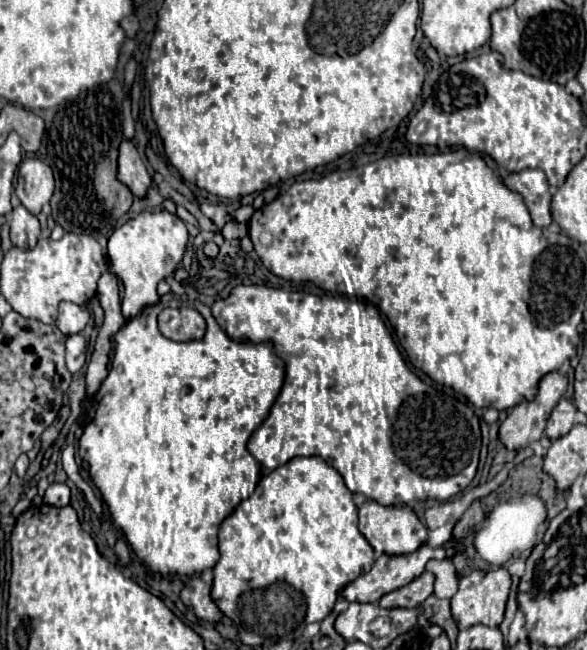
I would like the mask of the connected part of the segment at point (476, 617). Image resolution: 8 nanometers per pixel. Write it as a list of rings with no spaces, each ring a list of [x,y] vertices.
[[[499,567],[497,571],[473,571],[471,575],[461,577],[459,589],[451,599],[453,619],[457,621],[459,629],[465,629],[477,623],[487,627],[499,627],[505,615],[509,593],[511,593],[511,575],[505,567]]]

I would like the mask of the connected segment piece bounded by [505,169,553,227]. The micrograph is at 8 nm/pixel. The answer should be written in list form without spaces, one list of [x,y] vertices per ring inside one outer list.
[[[527,169],[521,173],[511,173],[505,179],[505,185],[519,193],[531,213],[531,219],[537,227],[549,227],[551,217],[551,193],[547,177],[541,169]]]

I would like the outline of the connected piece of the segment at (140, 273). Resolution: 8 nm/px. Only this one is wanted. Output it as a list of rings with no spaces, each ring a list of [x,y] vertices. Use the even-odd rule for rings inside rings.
[[[167,211],[141,213],[129,219],[125,225],[113,231],[109,237],[109,267],[123,281],[123,315],[125,319],[135,317],[145,305],[155,305],[159,301],[157,283],[171,275],[185,255],[189,233],[185,223]]]

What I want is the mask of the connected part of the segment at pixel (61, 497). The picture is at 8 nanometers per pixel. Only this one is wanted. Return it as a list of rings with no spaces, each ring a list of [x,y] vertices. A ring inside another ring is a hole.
[[[53,483],[45,491],[43,503],[53,507],[65,507],[69,505],[69,497],[71,497],[71,489],[65,483]]]

